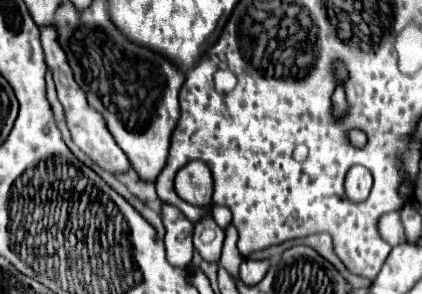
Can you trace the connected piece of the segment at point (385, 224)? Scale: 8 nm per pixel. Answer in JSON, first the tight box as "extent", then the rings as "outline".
{"extent":[378,213,406,245],"outline":[[[386,213],[378,219],[378,233],[380,233],[380,237],[384,237],[384,241],[388,245],[398,245],[398,243],[406,241],[400,217],[396,213]]]}

